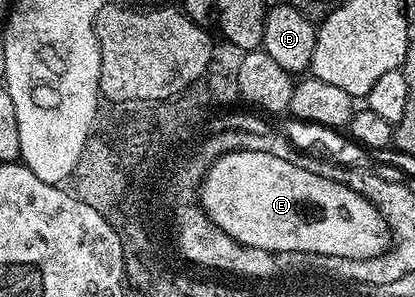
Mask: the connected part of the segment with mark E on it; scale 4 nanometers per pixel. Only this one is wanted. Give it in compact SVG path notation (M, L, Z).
M235 150L210 164L199 185L199 205L227 235L263 251L311 252L357 261L379 257L390 248L388 223L366 197L263 151Z

